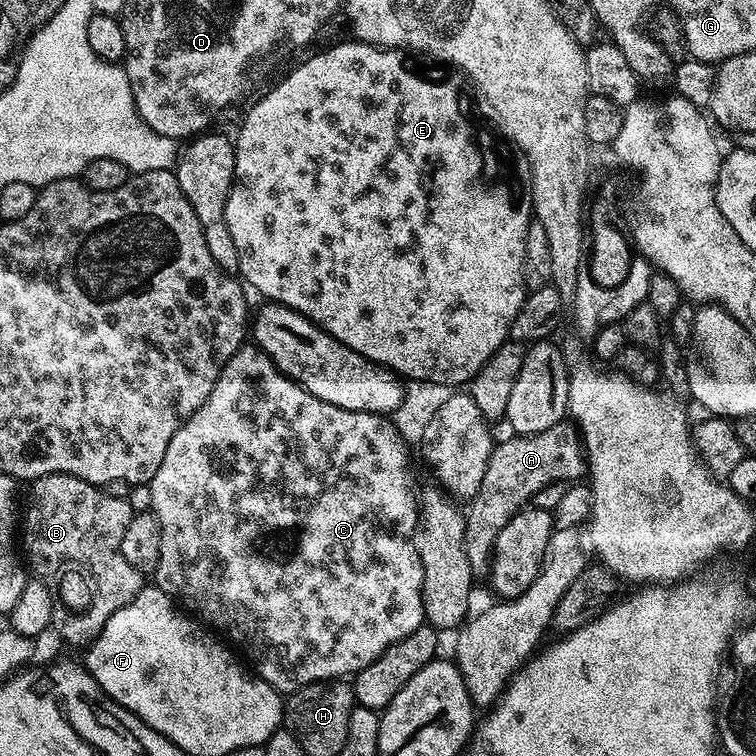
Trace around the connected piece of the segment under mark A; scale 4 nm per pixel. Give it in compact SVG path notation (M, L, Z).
M561 422L550 426L550 430L542 430L533 436L513 435L512 440L504 440L495 445L490 454L490 462L486 466L486 474L482 474L482 486L478 486L478 494L473 496L466 508L464 518L464 545L466 558L470 558L473 573L487 573L492 558L492 547L496 544L498 534L514 518L521 508L525 507L547 484L553 482L576 482L586 472L586 449L582 437L572 422Z

